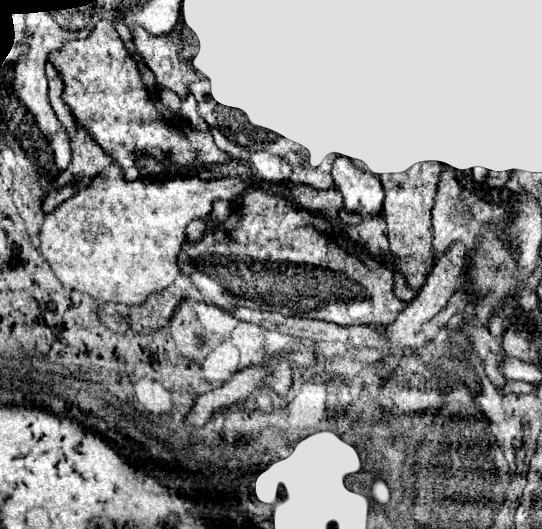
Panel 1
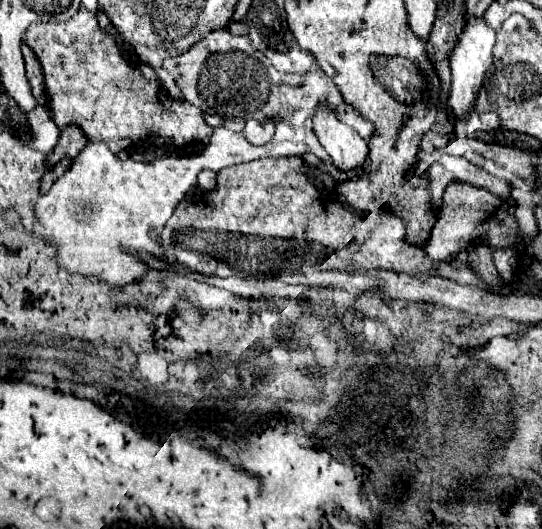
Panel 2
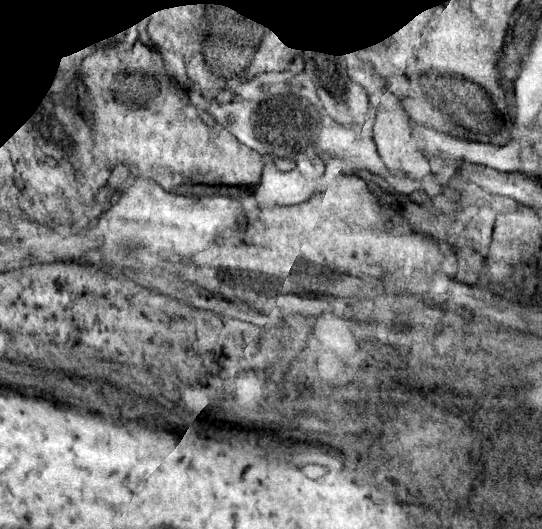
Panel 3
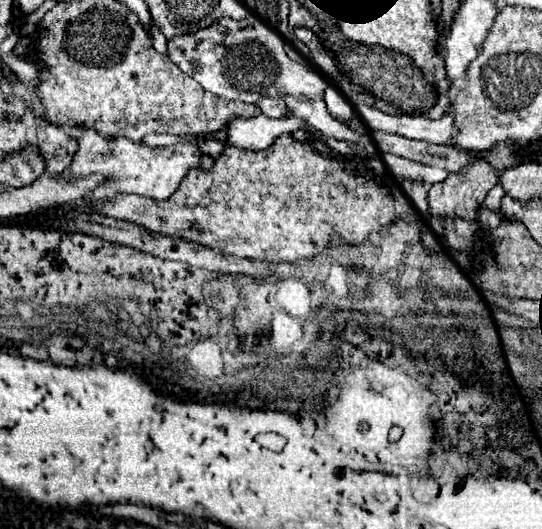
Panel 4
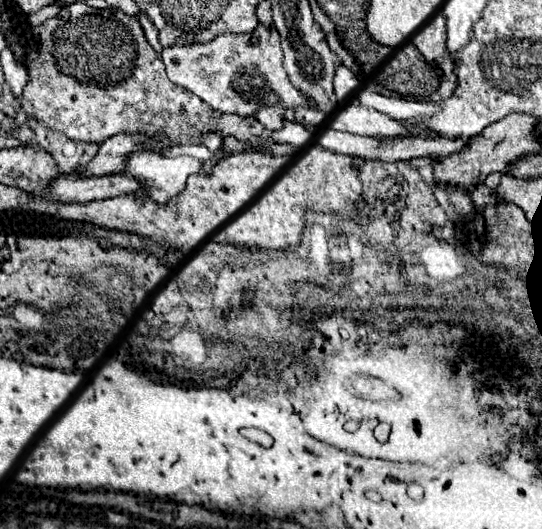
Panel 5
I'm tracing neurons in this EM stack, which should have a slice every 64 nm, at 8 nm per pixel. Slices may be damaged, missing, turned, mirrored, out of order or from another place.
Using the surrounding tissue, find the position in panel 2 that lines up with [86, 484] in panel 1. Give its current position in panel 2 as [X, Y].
[94, 468]

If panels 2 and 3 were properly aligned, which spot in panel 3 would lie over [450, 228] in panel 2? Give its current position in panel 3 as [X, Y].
[497, 268]

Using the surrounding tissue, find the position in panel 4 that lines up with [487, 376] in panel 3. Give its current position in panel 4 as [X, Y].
[445, 338]

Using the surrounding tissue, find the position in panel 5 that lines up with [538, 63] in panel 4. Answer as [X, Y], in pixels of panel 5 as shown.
[537, 51]

